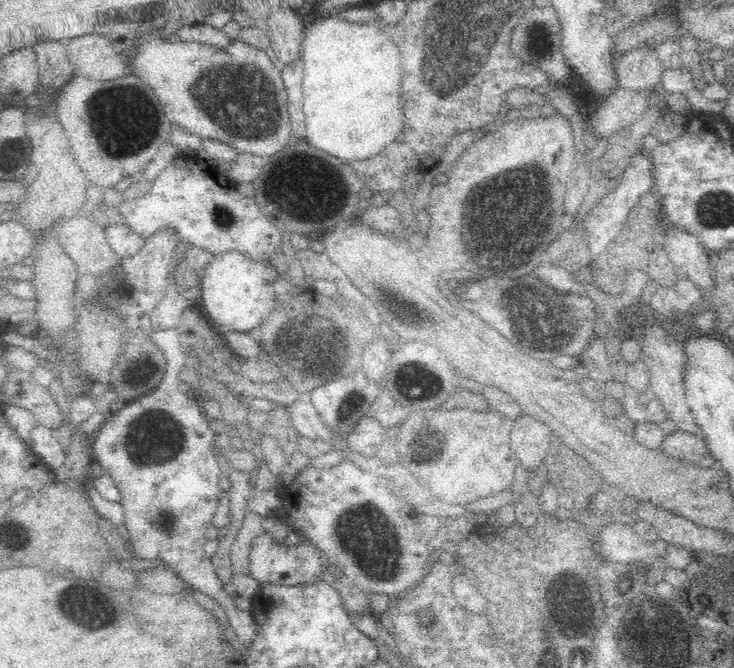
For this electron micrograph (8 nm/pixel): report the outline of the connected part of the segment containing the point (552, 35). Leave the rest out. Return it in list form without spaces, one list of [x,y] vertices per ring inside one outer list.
[[[532,8],[516,26],[516,30],[512,32],[512,40],[510,40],[510,48],[514,55],[524,64],[540,68],[544,72],[548,72],[549,82],[560,83],[566,82],[568,78],[574,76],[570,74],[572,70],[566,66],[562,50],[560,50],[560,24],[558,24],[558,16],[554,12],[554,8]]]

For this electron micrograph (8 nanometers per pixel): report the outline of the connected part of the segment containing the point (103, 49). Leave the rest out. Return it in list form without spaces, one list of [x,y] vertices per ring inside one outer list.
[[[84,34],[66,42],[69,62],[84,76],[108,81],[130,74],[129,62],[117,51],[106,36]]]

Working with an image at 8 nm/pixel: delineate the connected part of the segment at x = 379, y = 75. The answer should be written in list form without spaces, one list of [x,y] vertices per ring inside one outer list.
[[[322,18],[306,26],[302,42],[304,58],[304,114],[306,130],[302,141],[328,152],[342,162],[366,160],[390,145],[404,126],[400,100],[400,50],[372,24],[348,24],[336,18]]]

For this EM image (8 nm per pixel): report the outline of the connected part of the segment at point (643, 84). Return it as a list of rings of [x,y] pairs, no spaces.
[[[648,46],[634,48],[627,54],[618,55],[614,63],[619,88],[650,90],[656,84],[661,84],[664,68],[655,49]]]

